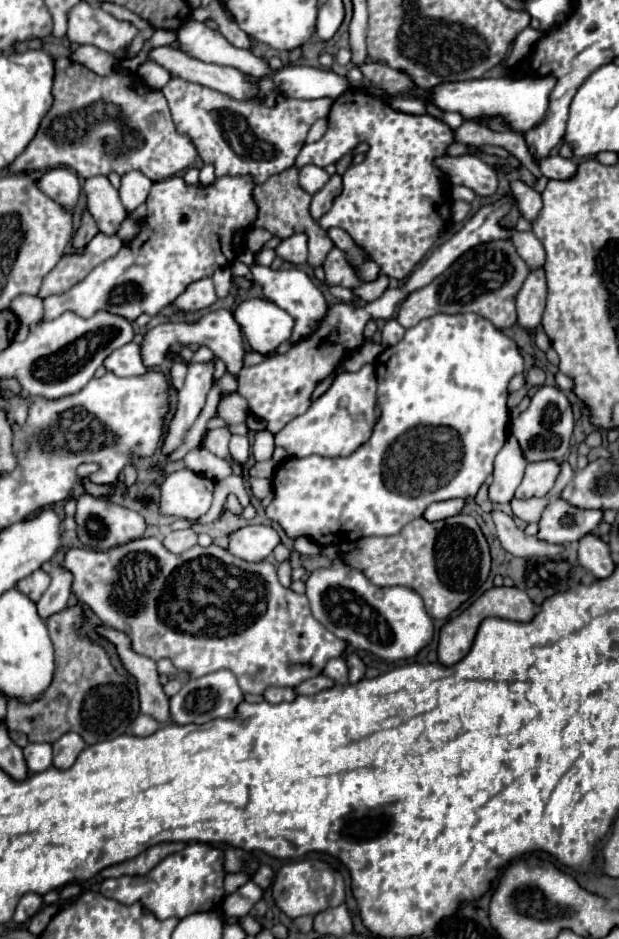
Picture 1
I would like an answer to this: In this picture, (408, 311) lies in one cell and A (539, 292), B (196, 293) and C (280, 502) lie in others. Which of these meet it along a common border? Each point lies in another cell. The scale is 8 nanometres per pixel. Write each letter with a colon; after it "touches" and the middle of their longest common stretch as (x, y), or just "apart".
A: touches (517, 294)
B: apart
C: touches (458, 313)

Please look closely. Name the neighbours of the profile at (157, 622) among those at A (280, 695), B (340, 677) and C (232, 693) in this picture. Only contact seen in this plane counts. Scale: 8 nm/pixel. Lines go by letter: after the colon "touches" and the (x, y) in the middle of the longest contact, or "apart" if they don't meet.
A: touches (278, 686)
B: touches (329, 660)
C: touches (222, 669)

